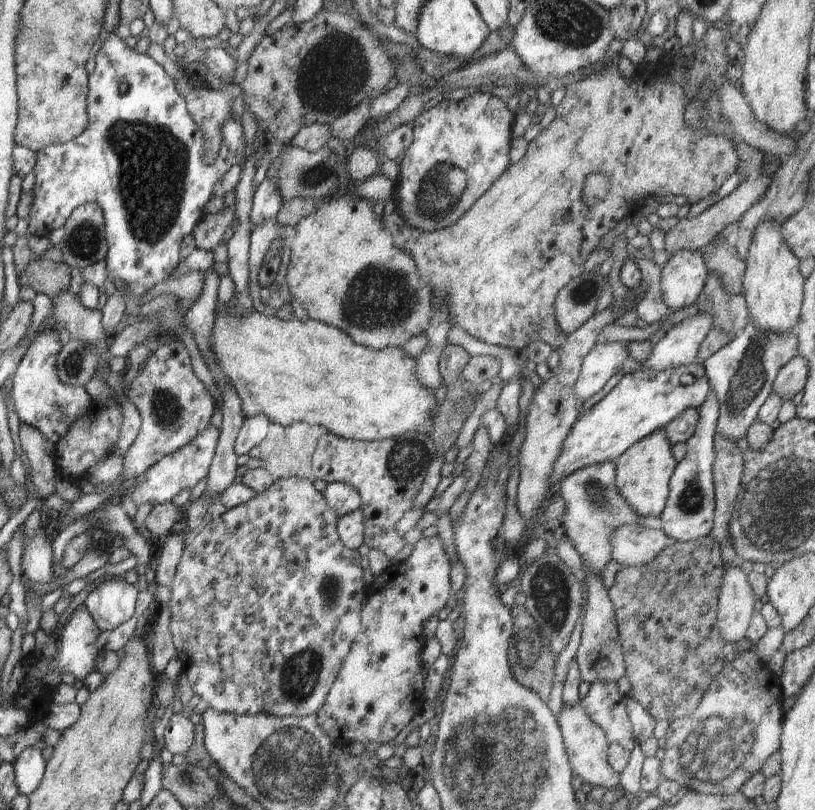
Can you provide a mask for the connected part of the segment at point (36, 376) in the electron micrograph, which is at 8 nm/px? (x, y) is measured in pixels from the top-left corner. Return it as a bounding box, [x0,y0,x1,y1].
[10,330,94,444]

